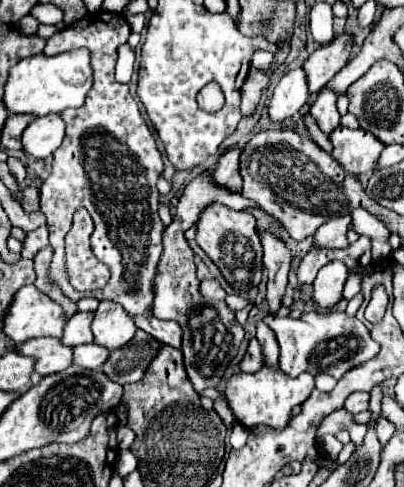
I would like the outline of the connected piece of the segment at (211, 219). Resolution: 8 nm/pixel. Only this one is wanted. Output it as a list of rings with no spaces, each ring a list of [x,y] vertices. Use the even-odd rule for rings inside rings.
[[[210,204],[200,216],[196,242],[210,256],[210,260],[220,268],[226,282],[234,292],[246,294],[250,288],[258,286],[262,280],[262,244],[256,232],[256,218],[250,212],[236,212],[222,204]]]

